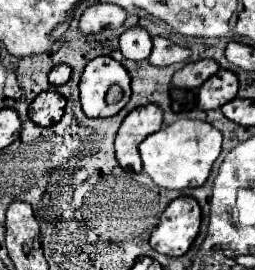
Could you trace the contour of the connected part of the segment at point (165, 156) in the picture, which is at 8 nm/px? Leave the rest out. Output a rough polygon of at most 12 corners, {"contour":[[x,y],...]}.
{"contour":[[178,120],[140,144],[162,188],[202,186],[222,134]]}

